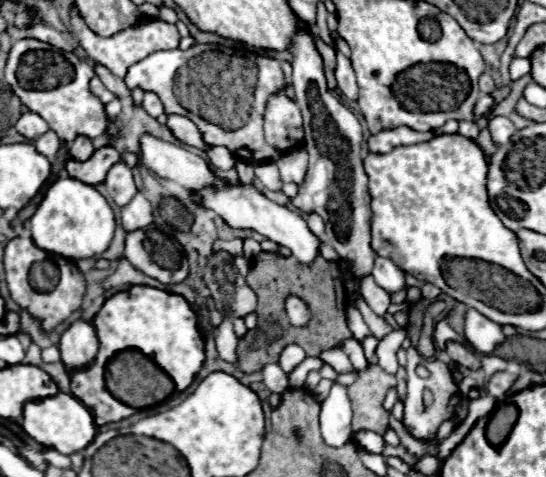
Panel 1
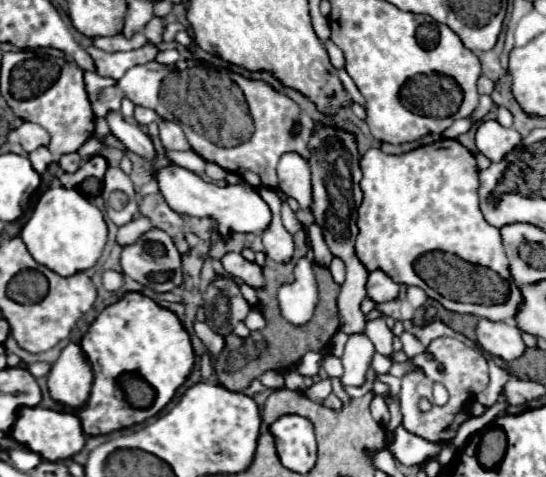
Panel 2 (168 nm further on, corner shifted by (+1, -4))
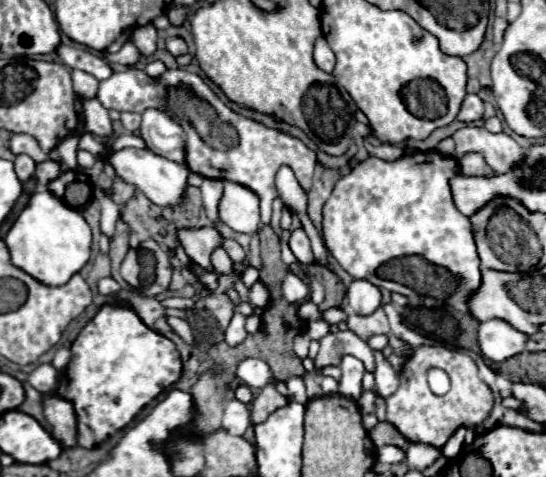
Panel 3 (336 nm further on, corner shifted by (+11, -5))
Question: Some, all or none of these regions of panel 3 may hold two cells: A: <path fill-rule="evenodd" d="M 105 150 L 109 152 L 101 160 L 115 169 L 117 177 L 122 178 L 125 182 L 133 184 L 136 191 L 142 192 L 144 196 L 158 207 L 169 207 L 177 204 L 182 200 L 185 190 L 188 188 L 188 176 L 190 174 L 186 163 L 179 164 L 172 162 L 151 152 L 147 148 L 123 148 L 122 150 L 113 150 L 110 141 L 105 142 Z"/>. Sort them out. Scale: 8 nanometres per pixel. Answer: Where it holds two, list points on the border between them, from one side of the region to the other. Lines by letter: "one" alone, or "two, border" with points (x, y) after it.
A: one

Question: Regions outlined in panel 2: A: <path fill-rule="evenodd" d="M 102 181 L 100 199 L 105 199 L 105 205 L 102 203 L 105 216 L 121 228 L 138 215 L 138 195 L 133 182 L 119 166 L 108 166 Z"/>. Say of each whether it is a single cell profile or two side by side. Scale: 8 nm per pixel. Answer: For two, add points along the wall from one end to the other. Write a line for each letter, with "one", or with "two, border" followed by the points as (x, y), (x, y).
A: one

